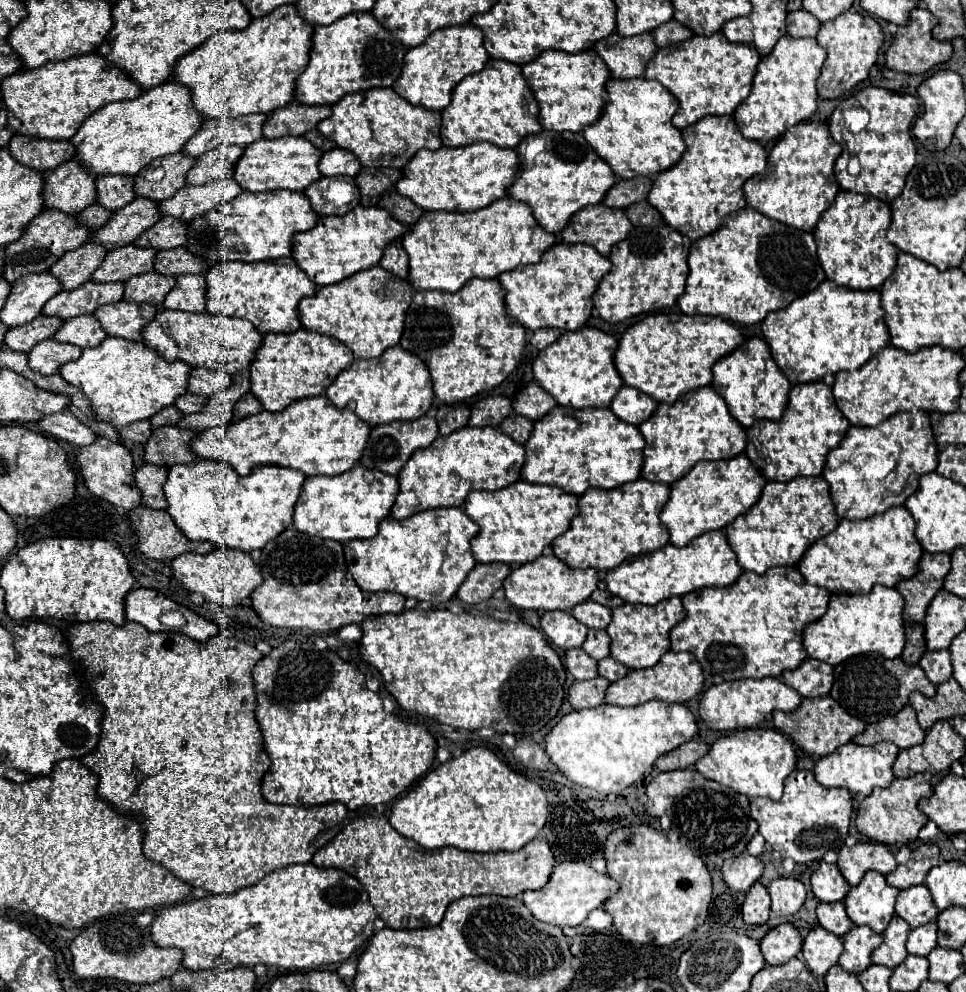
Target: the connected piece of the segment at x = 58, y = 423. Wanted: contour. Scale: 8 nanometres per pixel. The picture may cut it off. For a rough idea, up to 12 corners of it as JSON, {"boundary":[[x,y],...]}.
{"boundary":[[72,413],[44,417],[40,429],[56,439],[84,447],[96,433]]}

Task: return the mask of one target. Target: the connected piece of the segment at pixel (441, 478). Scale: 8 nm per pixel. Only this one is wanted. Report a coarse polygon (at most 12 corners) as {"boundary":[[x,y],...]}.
{"boundary":[[494,427],[416,451],[390,517],[460,507],[520,477],[526,453]]}

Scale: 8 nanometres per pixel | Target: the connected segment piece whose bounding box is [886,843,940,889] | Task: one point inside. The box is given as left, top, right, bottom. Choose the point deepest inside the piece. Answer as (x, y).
(914, 872)

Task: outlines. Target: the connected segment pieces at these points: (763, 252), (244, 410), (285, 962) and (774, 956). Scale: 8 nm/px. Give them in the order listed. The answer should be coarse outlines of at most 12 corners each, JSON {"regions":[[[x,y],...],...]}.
{"regions":[[[752,207],[694,241],[682,313],[756,325],[826,279]],[[252,393],[236,403],[234,421],[256,415],[258,399]],[[276,869],[164,907],[190,971],[346,961],[372,937],[340,869]],[[792,923],[768,931],[760,943],[768,965],[784,965],[802,949]]]}

